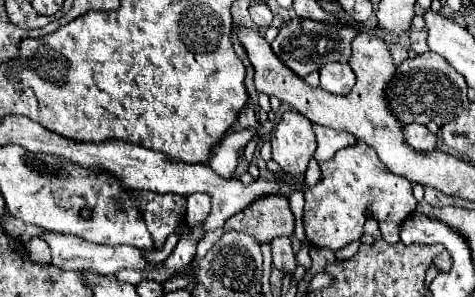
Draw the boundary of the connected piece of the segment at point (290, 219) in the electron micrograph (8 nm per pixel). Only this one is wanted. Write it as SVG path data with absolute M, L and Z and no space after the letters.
M269 195L261 197L237 215L233 215L225 227L223 233L229 229L239 229L251 237L255 237L259 243L271 243L275 237L291 235L295 229L295 215L289 207L287 197L281 195Z

